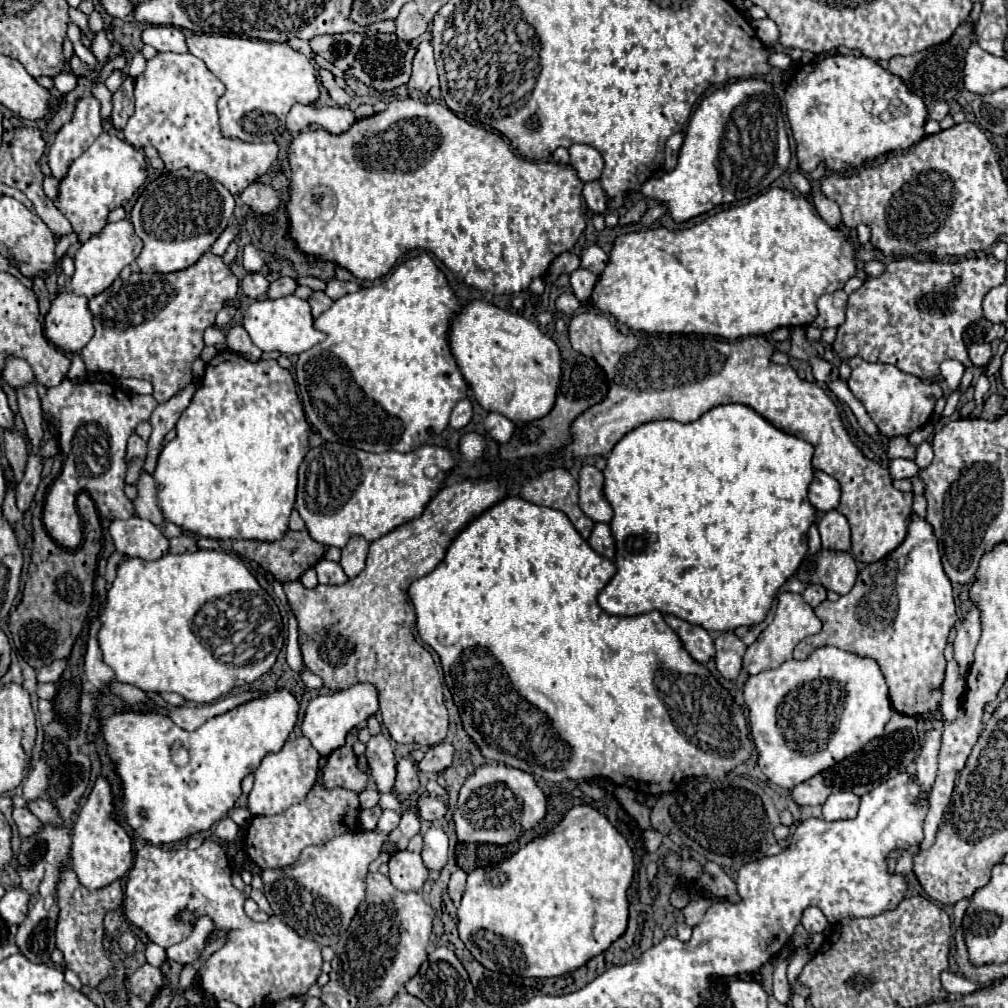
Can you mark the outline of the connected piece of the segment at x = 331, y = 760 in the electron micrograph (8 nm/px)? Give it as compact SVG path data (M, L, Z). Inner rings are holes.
M350 732L346 744L342 748L336 748L326 758L326 766L322 768L322 786L326 790L338 786L360 794L368 786L368 776L358 768L358 758L352 750L352 744L354 744L354 734Z

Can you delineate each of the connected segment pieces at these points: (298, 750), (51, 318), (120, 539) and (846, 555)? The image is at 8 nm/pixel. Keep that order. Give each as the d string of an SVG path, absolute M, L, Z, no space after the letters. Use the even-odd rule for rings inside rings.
M304 736L290 738L278 752L268 754L260 762L258 770L254 772L254 786L252 786L252 790L248 794L248 802L246 802L248 812L252 816L262 816L262 814L272 816L272 814L282 814L292 804L302 802L316 782L318 758L320 756L318 756L316 748Z
M60 292L44 316L44 334L64 352L80 352L94 336L88 298Z
M128 518L128 520L112 520L110 536L114 546L124 556L138 556L142 560L158 560L168 554L168 538L158 530L150 520Z
M820 550L820 554L808 554L794 574L804 584L820 584L826 590L848 594L856 582L858 568L850 552Z

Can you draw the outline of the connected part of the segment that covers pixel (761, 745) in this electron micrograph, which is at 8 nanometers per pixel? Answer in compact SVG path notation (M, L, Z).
M828 646L818 648L806 660L788 660L774 670L748 676L744 682L744 702L750 712L750 730L758 750L758 766L770 782L788 790L852 756L870 740L880 738L894 714L888 698L888 684L878 664L872 658Z

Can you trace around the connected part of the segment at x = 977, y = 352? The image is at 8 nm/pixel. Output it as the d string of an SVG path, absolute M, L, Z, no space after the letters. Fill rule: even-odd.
M972 344L968 346L968 354L974 366L986 366L992 358L992 344Z

